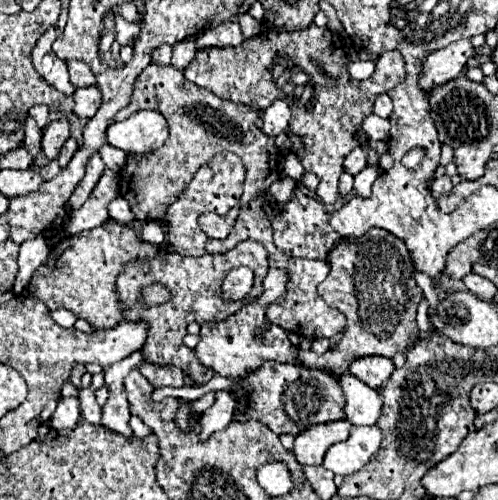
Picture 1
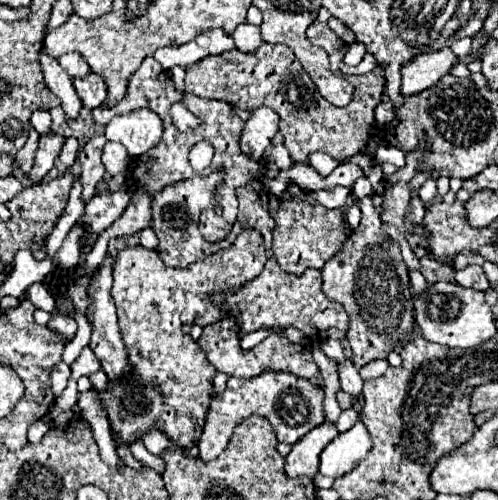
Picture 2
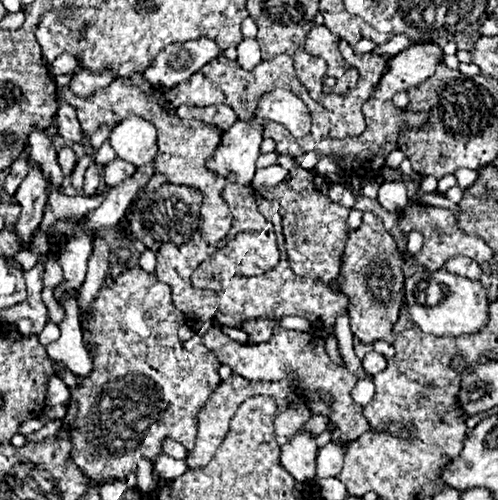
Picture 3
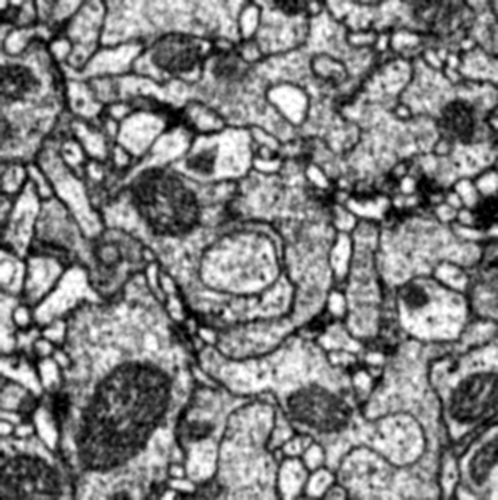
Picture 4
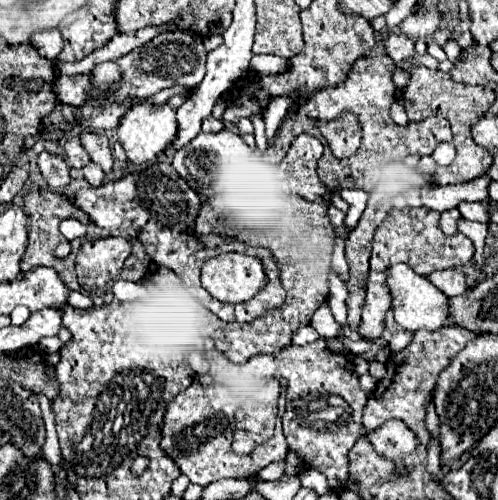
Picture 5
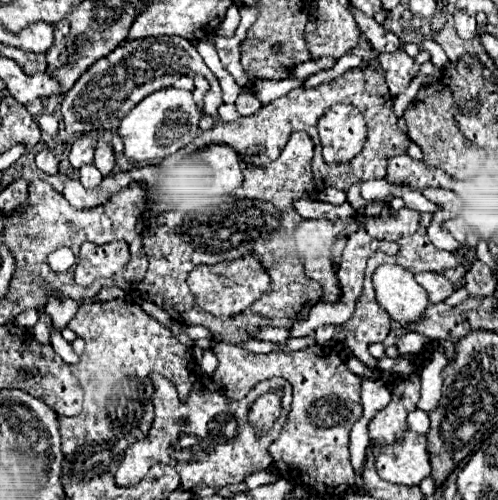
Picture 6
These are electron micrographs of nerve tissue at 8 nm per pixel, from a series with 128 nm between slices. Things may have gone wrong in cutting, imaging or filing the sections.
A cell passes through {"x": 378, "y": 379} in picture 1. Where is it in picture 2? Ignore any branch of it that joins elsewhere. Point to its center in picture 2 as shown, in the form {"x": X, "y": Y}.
{"x": 372, "y": 370}

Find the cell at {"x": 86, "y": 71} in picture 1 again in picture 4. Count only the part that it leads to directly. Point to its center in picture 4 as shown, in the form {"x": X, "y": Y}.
{"x": 60, "y": 47}

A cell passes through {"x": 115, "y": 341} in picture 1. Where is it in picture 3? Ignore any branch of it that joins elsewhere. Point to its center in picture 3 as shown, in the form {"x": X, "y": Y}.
{"x": 14, "y": 367}

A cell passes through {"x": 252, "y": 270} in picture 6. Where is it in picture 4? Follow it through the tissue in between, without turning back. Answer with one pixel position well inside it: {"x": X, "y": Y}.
{"x": 178, "y": 219}

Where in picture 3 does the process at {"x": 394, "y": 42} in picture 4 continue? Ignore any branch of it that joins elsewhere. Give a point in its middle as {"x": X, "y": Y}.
{"x": 391, "y": 48}

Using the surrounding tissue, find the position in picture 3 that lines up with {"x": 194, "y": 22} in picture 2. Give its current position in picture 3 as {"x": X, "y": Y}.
{"x": 190, "y": 31}

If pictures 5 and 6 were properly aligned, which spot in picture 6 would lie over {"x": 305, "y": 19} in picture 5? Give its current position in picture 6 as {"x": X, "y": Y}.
{"x": 305, "y": 19}

